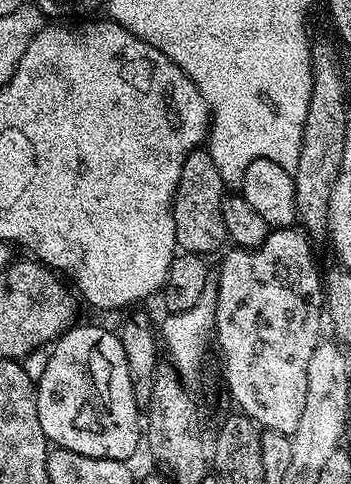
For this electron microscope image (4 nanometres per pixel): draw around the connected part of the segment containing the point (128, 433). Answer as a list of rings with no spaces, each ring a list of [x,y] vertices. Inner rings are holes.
[[[80,326],[69,327],[51,344],[44,372],[38,375],[36,408],[42,433],[49,444],[82,453],[82,457],[131,460],[131,455],[142,447],[142,411],[135,405],[122,341],[115,330]]]

